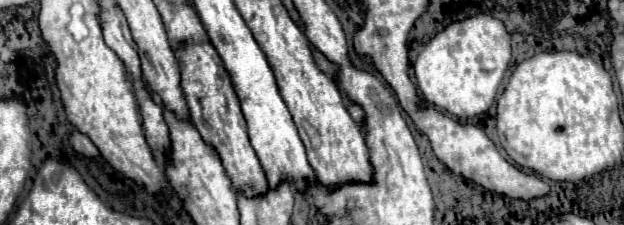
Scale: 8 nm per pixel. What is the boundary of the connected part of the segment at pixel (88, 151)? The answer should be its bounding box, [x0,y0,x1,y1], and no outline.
[70,132,98,158]

